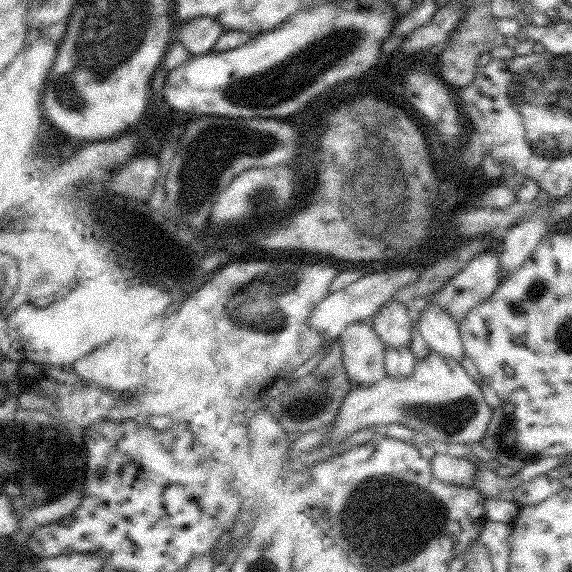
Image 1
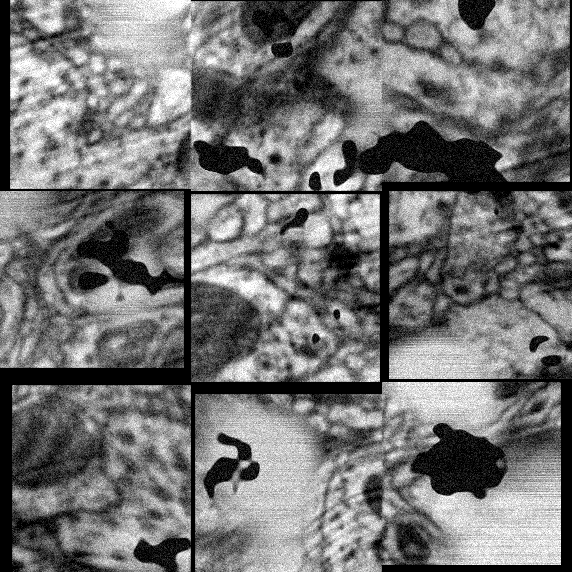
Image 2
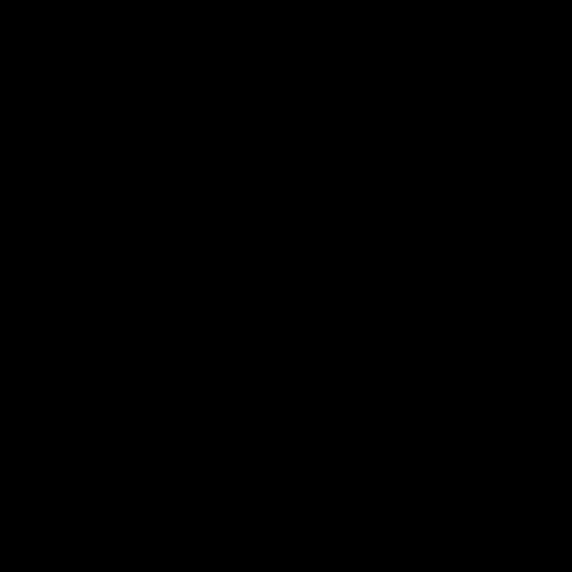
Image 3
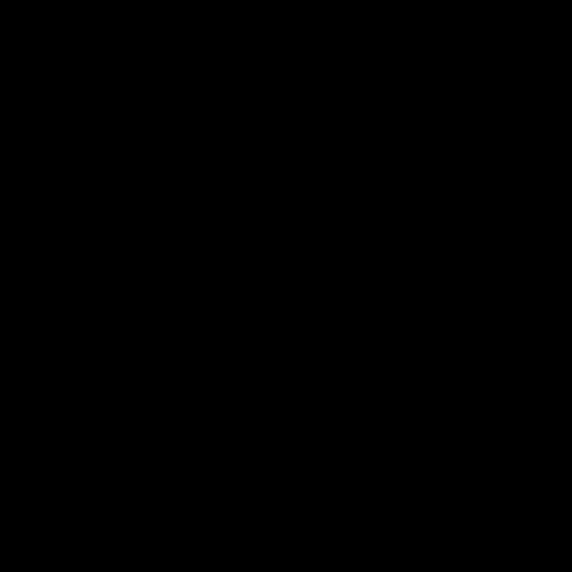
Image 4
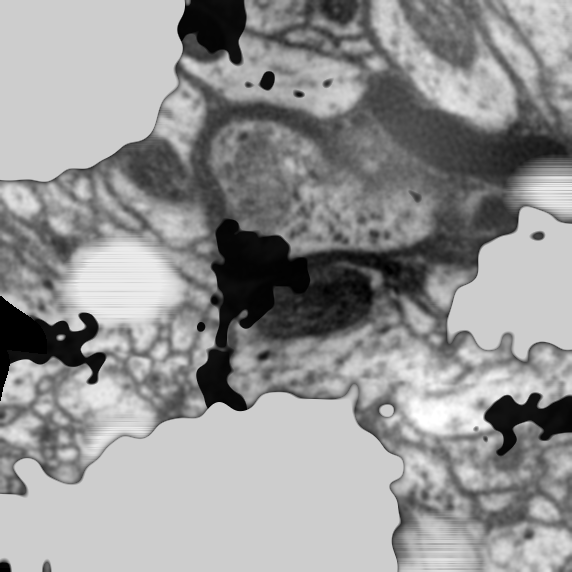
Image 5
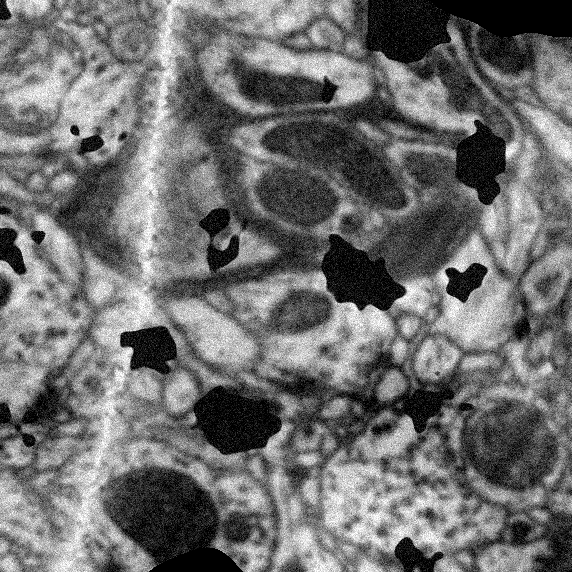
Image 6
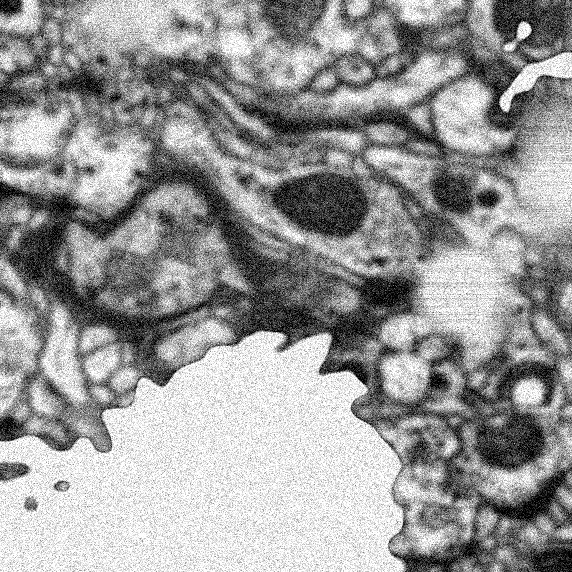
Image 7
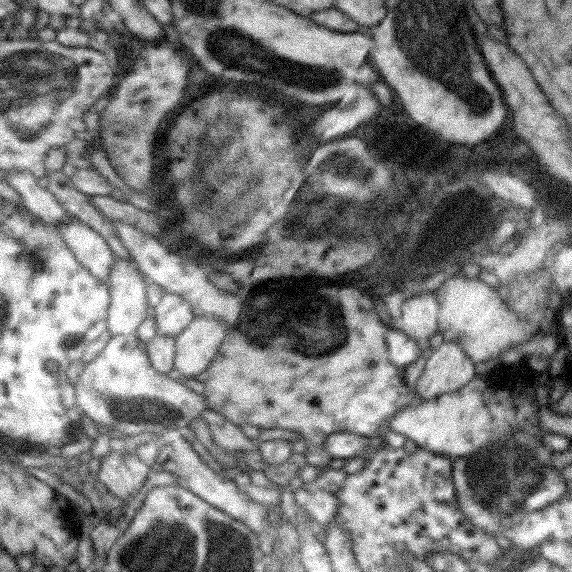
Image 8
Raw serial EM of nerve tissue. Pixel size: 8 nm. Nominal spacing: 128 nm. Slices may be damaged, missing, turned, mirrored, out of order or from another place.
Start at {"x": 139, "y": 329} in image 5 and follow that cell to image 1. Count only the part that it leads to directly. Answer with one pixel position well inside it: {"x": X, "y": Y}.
{"x": 440, "y": 332}

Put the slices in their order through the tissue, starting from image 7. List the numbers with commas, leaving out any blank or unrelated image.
7, 2, 6, 1, 8, 5

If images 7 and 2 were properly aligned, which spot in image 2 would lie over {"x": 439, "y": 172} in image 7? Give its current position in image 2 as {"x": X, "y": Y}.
{"x": 137, "y": 327}

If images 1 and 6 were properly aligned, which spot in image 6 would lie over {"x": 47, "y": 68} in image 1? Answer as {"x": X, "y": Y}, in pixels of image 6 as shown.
{"x": 511, "y": 110}

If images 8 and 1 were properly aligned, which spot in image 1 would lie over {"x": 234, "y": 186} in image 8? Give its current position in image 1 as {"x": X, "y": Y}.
{"x": 356, "y": 184}

